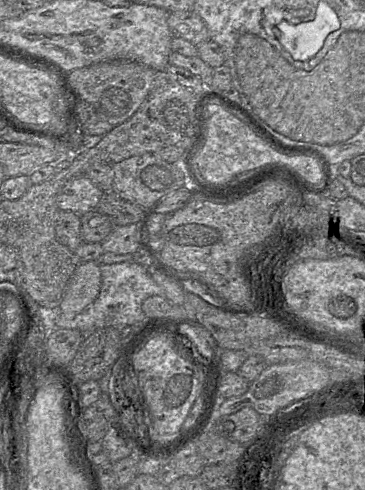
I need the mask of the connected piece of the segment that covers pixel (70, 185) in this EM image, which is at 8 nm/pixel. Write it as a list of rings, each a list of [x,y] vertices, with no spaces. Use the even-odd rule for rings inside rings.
[[[86,176],[69,180],[57,195],[57,206],[62,211],[83,215],[97,210],[104,189],[97,186]]]

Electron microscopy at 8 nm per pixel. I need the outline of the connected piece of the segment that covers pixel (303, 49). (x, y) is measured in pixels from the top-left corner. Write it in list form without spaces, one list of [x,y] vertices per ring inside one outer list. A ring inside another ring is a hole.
[[[317,13],[313,21],[298,25],[283,22],[278,26],[283,35],[280,43],[296,61],[306,61],[313,58],[323,47],[327,37],[328,25],[320,26]]]

